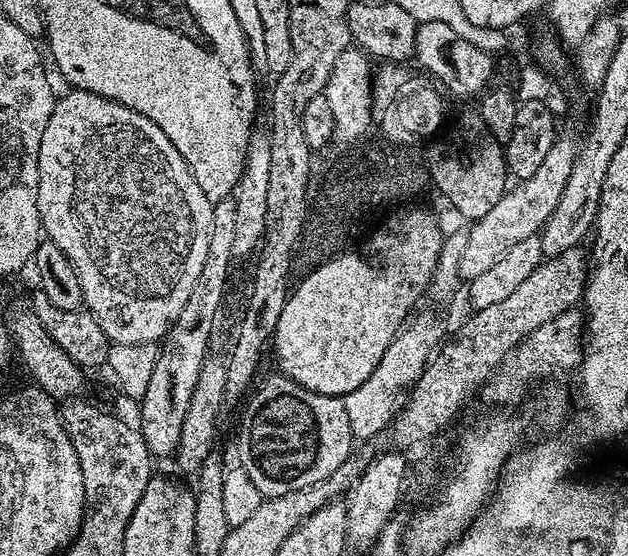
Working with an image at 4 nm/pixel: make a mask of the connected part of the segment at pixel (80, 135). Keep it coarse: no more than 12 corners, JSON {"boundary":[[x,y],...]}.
{"boundary":[[66,90],[39,217],[113,345],[160,344],[214,203],[143,113]]}

